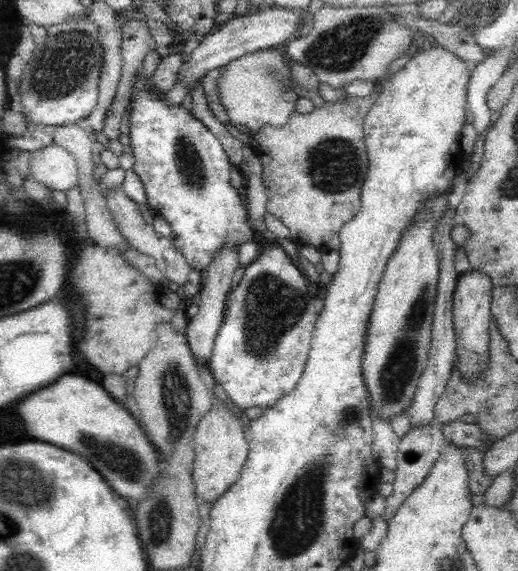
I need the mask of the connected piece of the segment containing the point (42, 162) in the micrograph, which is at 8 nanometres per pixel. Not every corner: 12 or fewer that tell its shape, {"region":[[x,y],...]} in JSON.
{"region":[[58,143],[32,151],[29,167],[50,190],[79,181],[75,158]]}

